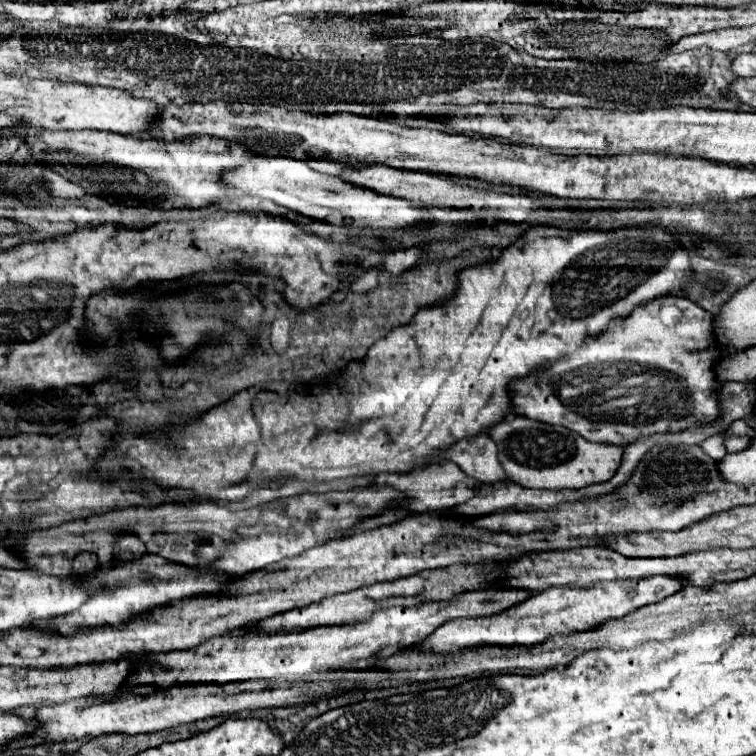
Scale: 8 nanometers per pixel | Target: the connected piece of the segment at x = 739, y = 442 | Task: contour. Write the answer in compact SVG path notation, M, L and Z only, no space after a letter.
M731 436L726 439L726 449L727 452L732 453L735 451L741 451L741 449L745 449L750 441L749 437L737 437Z

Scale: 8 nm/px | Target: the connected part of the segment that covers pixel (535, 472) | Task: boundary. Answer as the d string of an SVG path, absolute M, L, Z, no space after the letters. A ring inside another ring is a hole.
M509 415L495 425L489 435L497 443L499 461L511 481L533 489L579 489L607 481L617 471L623 455L623 447L595 445L567 427L533 421L521 415Z

